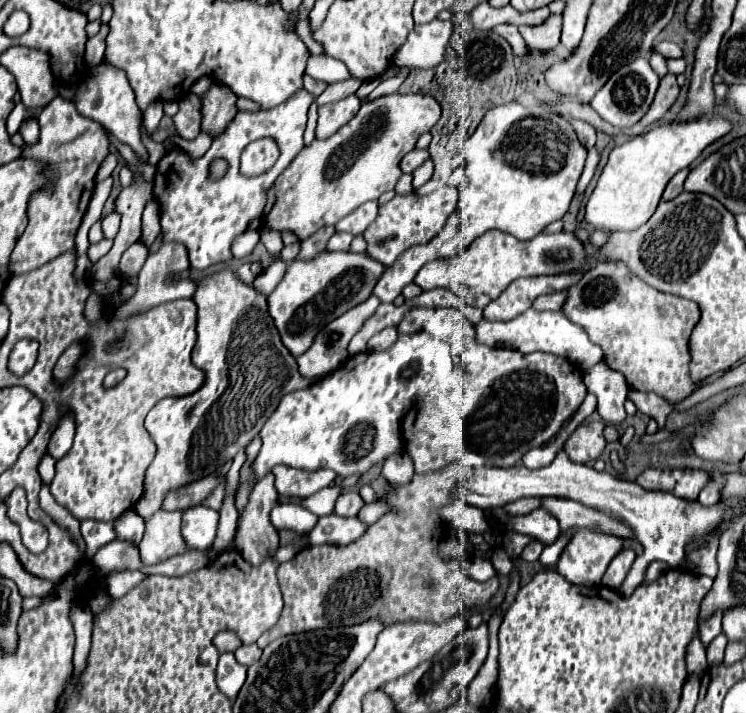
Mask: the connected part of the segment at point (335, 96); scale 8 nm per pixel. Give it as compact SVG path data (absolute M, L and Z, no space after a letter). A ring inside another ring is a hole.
M348 78L348 80L342 80L342 82L336 82L336 84L328 84L328 88L316 98L318 106L324 106L324 104L330 104L330 102L336 102L336 100L342 100L350 94L354 94L358 88L360 88L360 80L356 78Z

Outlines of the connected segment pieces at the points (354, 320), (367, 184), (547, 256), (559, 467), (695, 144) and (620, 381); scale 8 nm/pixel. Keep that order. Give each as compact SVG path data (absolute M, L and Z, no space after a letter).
M370 296L366 302L362 302L362 304L354 306L354 308L350 308L346 314L342 314L342 316L338 316L336 320L332 320L330 324L326 324L326 326L316 334L312 346L310 346L304 354L300 354L300 356L296 358L300 372L306 374L306 378L318 378L318 376L324 376L324 374L336 370L336 368L340 366L340 362L344 362L344 360L348 358L348 344L350 344L352 336L364 326L364 322L376 312L378 306L380 306L380 300L378 300L376 296Z
M388 94L376 100L362 100L358 114L348 124L344 124L328 140L314 140L310 146L304 146L296 160L292 160L292 164L280 174L272 186L272 192L268 192L264 224L280 232L292 230L300 240L304 240L322 226L334 226L364 202L378 200L386 190L392 190L398 184L402 176L402 156L416 146L424 132L430 132L430 128L440 120L440 112L440 104L434 98L418 94Z
M488 230L456 256L426 262L416 274L414 284L418 284L422 290L450 288L462 300L466 300L468 306L484 308L516 278L562 274L568 270L578 270L580 266L584 266L584 248L574 234L538 234L524 242L502 230Z
M560 450L554 458L554 462L546 468L540 468L540 470L528 470L524 466L510 466L510 468L474 468L471 466L464 466L464 468L472 468L468 471L466 478L458 486L456 494L452 496L455 500L460 500L463 504L472 506L473 508L479 508L486 510L486 508L498 508L498 506L506 506L514 500L520 500L520 498L526 498L526 496L558 496L558 498L570 498L570 500L576 500L588 508L594 508L594 510L600 510L602 514L606 514L608 518L612 520L618 520L622 524L626 524L628 528L632 528L634 536L638 538L638 542L644 546L644 554L640 554L636 558L636 562L632 564L632 570L628 572L628 578L624 580L620 592L624 596L630 596L642 582L644 578L644 570L648 566L648 562L652 560L662 560L666 562L670 568L678 568L680 564L680 558L682 558L682 550L698 540L698 538L704 538L704 536L710 536L714 534L714 530L730 518L730 508L724 504L724 502L718 502L714 506L702 506L698 500L686 500L686 498L678 498L670 492L654 492L654 490L644 490L642 486L638 486L636 482L632 480L626 480L626 478L618 478L614 474L608 474L606 470L598 472L596 468L592 466L586 466L586 464L576 464L576 462L570 462L568 456L564 454L564 450Z
M702 116L690 122L674 120L616 146L610 152L610 158L598 178L598 184L586 204L584 220L596 230L604 232L638 230L654 214L670 178L678 170L690 166L708 144L724 136L728 130L730 122L726 118Z
M598 362L584 372L584 384L589 393L596 394L600 416L612 426L622 424L626 418L624 400L630 390L623 374Z

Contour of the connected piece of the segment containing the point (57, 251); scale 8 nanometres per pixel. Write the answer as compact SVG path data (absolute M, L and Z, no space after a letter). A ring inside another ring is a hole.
M61 96L54 98L40 112L40 138L36 144L24 144L22 158L42 162L44 174L48 176L48 186L44 186L44 190L40 192L34 192L28 202L30 222L10 256L10 272L14 276L38 270L40 266L74 248L76 230L82 222L94 190L94 174L100 162L110 153L110 142L105 137L104 128L93 125L92 122L93 120L78 113L72 101Z

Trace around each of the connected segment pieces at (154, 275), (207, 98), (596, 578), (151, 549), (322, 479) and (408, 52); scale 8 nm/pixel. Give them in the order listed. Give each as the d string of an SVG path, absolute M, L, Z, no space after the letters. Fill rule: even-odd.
M164 242L162 246L160 246L160 250L156 252L156 254L150 254L148 256L148 260L144 262L144 266L142 266L142 270L140 270L140 274L138 274L138 280L140 280L140 290L136 292L136 296L130 300L130 302L124 302L122 306L120 306L120 310L118 310L118 320L122 318L122 320L128 320L128 318L132 318L134 314L140 314L140 312L144 312L144 310L148 310L148 308L154 308L154 306L158 306L158 304L164 304L164 302L170 302L170 300L178 300L178 298L192 298L194 296L194 292L196 292L196 282L192 282L192 280L180 280L180 282L166 282L166 278L168 278L168 274L174 271L183 271L187 267L189 267L189 258L186 247L183 244L176 242Z
M212 84L212 88L202 96L202 130L208 130L212 136L220 134L236 114L236 100L232 90L222 84Z
M596 526L582 528L566 544L566 548L556 564L556 570L560 570L560 574L564 574L570 582L576 582L580 586L598 586L602 582L602 576L604 576L610 560L622 550L622 542L624 542L622 538L600 532Z
M158 510L146 520L146 532L140 542L140 560L144 566L154 566L176 554L188 552L188 544L180 532L181 514L179 510Z
M284 464L276 466L272 474L276 476L276 488L282 496L308 496L324 486L330 486L336 478L332 470L322 468L316 472L308 472L308 470L296 470Z
M432 20L428 24L416 26L404 46L394 54L396 66L414 66L414 68L434 68L444 58L446 44L450 40L452 24L446 20Z

